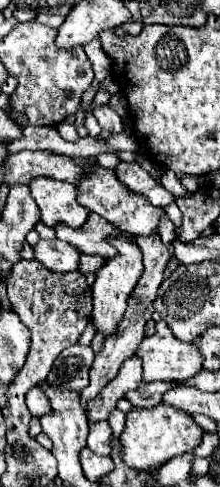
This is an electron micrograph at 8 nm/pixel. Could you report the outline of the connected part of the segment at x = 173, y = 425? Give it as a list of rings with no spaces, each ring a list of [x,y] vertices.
[[[160,402],[154,408],[132,408],[126,414],[126,428],[120,436],[122,458],[132,468],[156,468],[164,460],[180,456],[184,452],[192,452],[202,442],[204,430],[194,422],[194,418],[166,402]]]

